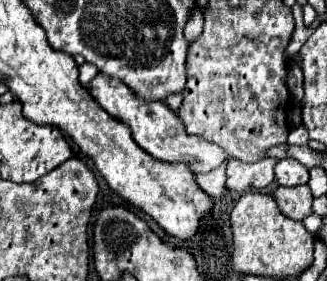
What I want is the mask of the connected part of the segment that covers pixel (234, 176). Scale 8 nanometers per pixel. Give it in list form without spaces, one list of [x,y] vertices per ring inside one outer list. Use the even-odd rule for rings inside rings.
[[[238,159],[228,161],[226,187],[236,193],[246,193],[252,189],[264,189],[274,179],[276,159],[262,159],[256,163],[238,163]]]

